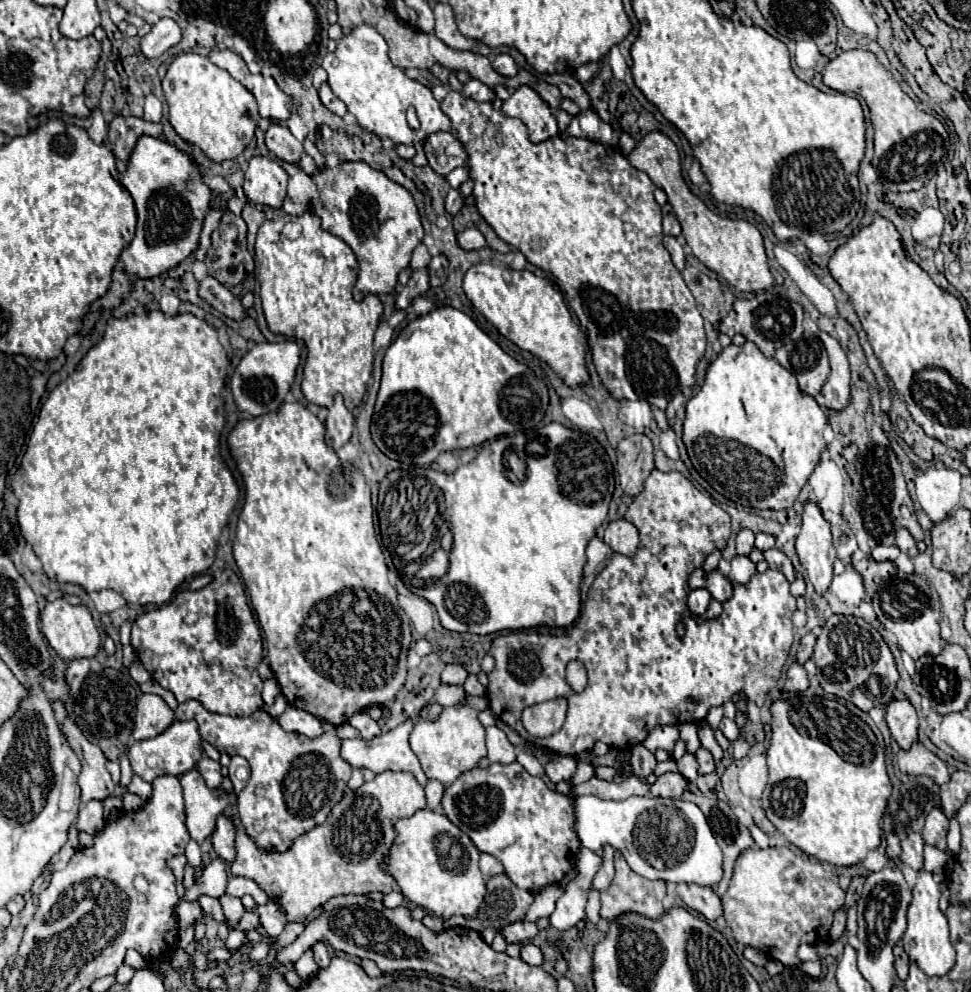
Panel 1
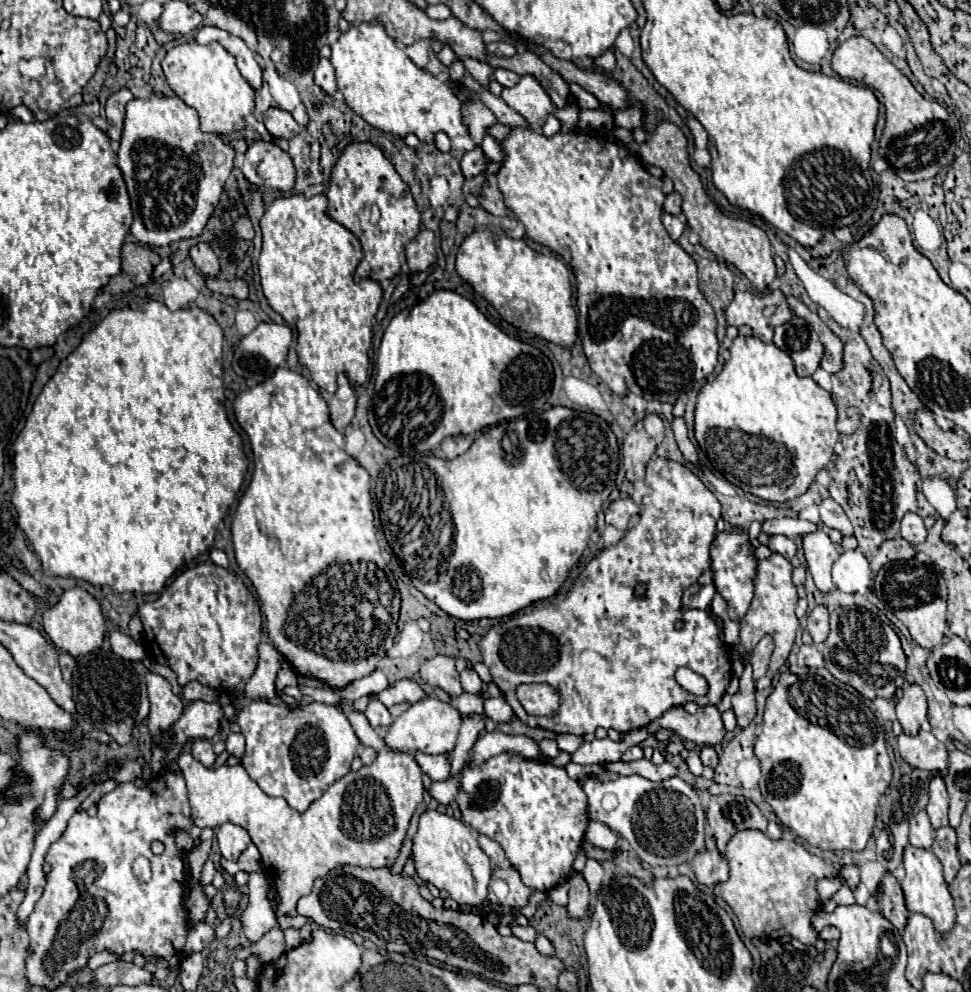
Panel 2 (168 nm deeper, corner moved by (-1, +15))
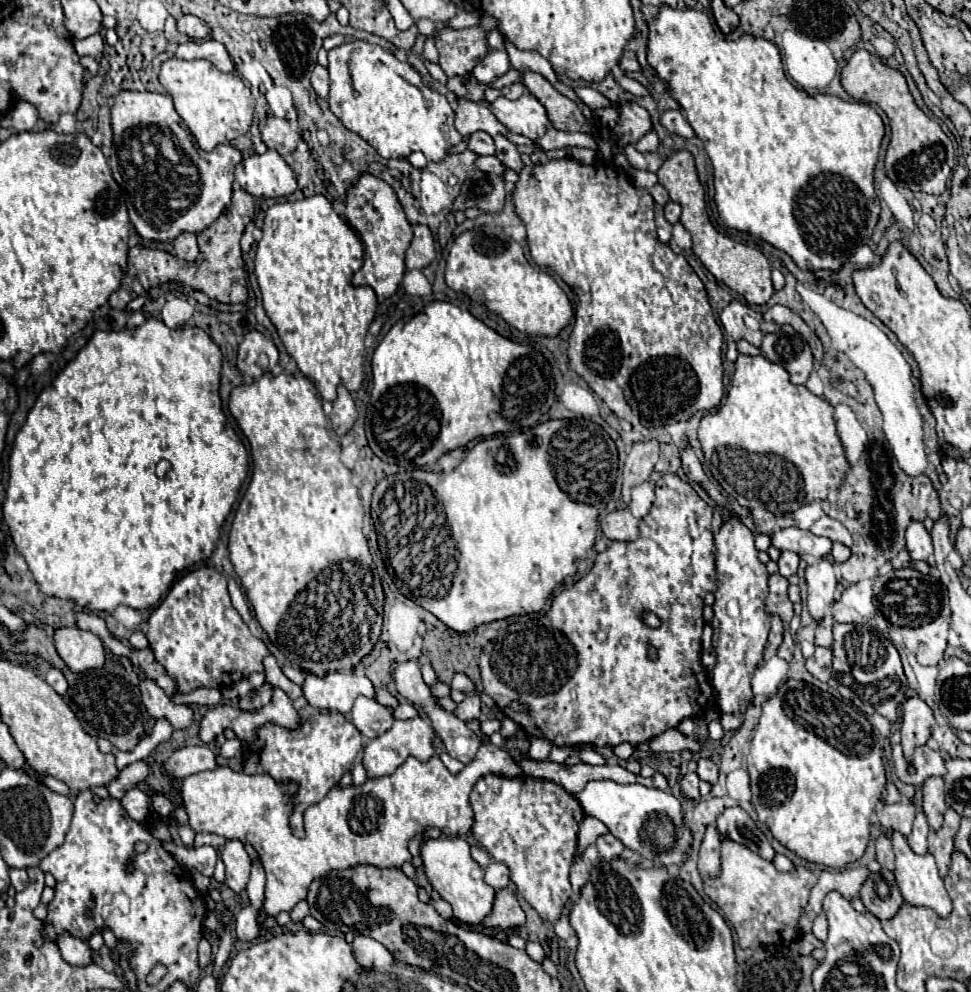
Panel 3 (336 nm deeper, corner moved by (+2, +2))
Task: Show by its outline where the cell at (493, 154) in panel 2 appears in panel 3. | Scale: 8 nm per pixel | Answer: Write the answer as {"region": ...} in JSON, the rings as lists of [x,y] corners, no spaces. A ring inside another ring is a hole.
{"region":[[[495,135],[493,139],[495,139],[495,147],[497,147],[495,157],[497,157],[499,161],[503,161],[509,169],[513,169],[513,171],[519,173],[525,165],[523,165],[523,161],[521,161],[521,155],[519,155],[517,147],[515,147],[507,137],[503,137],[503,135]]]}

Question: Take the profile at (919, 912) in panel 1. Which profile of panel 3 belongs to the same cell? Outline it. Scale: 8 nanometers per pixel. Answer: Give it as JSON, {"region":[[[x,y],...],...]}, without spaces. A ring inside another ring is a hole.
{"region":[[[899,831],[893,833],[891,841],[893,841],[893,851],[895,851],[895,879],[897,879],[903,899],[909,905],[927,905],[935,909],[935,913],[939,913],[941,917],[947,917],[947,913],[951,913],[951,897],[947,895],[943,877],[937,871],[935,857],[931,853],[925,853],[925,855],[913,853],[907,839]]]}

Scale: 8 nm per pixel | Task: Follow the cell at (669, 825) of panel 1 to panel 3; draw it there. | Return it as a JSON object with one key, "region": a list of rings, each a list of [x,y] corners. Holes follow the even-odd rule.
{"region":[[[589,781],[583,791],[573,795],[585,815],[603,821],[609,831],[623,841],[625,847],[641,853],[643,859],[653,859],[655,865],[681,865],[691,847],[691,831],[683,823],[681,803],[671,793],[649,789],[645,785],[621,785],[615,781]]]}

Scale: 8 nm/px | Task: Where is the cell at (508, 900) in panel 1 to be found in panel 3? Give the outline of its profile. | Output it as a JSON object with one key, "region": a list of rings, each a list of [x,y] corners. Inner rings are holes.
{"region":[[[503,887],[503,889],[497,891],[493,913],[483,921],[483,925],[487,925],[487,927],[499,925],[499,927],[505,927],[505,929],[513,929],[513,927],[523,927],[525,925],[525,913],[519,907],[519,901],[515,899],[511,889]]]}

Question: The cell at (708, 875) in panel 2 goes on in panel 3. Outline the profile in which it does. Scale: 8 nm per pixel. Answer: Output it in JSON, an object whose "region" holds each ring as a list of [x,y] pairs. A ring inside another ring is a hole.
{"region":[[[715,823],[707,825],[707,831],[701,841],[699,849],[699,873],[701,877],[717,877],[719,875],[719,847],[721,847],[721,835],[715,827]]]}

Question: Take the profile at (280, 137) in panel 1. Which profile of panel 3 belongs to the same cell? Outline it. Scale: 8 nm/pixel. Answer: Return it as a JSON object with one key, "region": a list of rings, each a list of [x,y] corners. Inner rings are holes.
{"region":[[[267,117],[261,123],[261,137],[263,143],[277,151],[279,155],[287,155],[291,151],[295,151],[297,143],[299,143],[299,133],[291,129],[287,119],[279,119],[279,117]]]}

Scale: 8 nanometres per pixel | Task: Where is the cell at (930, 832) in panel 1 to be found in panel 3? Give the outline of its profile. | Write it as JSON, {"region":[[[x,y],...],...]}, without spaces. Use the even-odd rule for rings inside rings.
{"region":[[[929,777],[923,781],[923,813],[929,819],[929,825],[933,829],[939,829],[943,825],[943,813],[947,809],[945,795],[943,795],[943,779],[941,777]]]}

